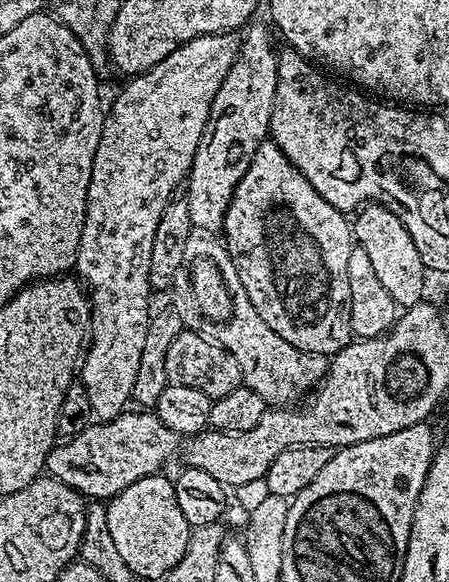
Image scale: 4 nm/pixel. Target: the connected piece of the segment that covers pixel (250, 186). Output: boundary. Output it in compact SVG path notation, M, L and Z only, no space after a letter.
M265 142L258 146L246 174L242 176L242 182L238 182L232 195L232 201L226 210L222 236L226 241L228 253L232 255L234 266L238 270L238 278L242 282L242 286L246 286L246 294L250 298L250 302L254 302L254 310L258 310L258 314L262 314L262 322L266 322L266 326L270 326L270 330L274 330L274 334L286 338L286 342L290 342L290 346L329 358L352 343L354 337L350 326L350 282L346 278L346 266L350 263L350 250L354 247L353 225L345 213L330 206L330 202L326 202L326 198L322 198L322 194L318 194L314 190L314 186L310 186L310 182L306 182L304 175L290 162L290 158L286 158L286 154L282 154L282 150L277 144Z

